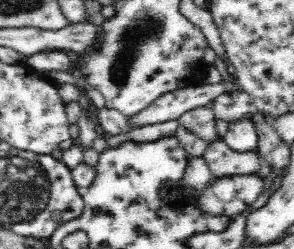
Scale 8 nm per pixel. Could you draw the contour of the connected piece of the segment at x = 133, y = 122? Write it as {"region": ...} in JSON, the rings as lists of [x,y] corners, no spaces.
{"region":[[[196,83],[186,88],[164,93],[143,111],[128,118],[128,124],[132,127],[144,127],[144,125],[172,121],[172,119],[180,118],[186,111],[210,105],[218,95],[222,96],[225,91],[240,89],[240,85],[232,83]]]}

